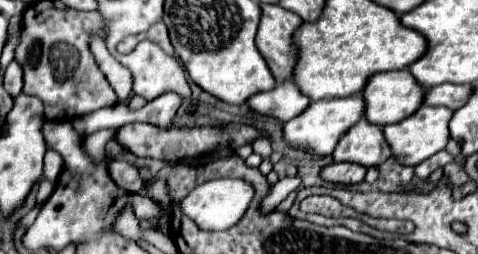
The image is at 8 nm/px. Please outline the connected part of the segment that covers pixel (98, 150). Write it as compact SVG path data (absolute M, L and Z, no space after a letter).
M110 128L110 130L100 130L100 132L94 132L86 138L86 150L90 152L92 158L96 160L102 160L104 158L104 146L108 140L112 140L116 136L116 130Z

